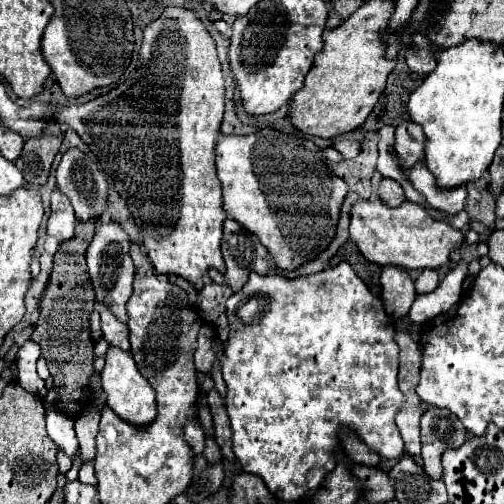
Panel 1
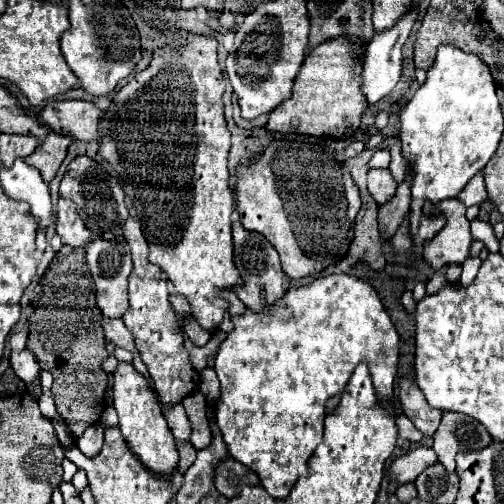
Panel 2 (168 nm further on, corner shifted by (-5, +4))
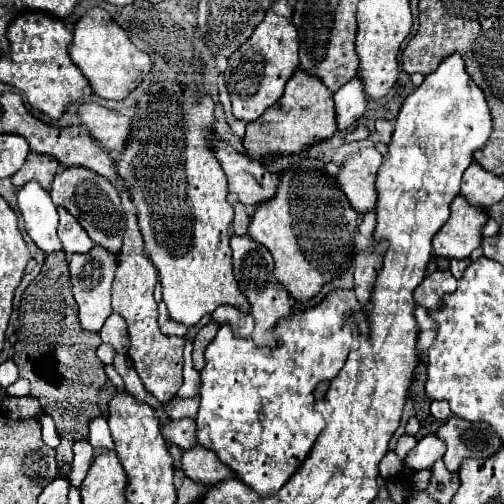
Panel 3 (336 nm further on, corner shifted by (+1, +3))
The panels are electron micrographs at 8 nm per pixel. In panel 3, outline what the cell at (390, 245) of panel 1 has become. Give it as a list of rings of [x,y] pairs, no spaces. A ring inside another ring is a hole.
[[[462,195],[454,197],[450,205],[450,219],[432,239],[434,253],[446,259],[470,257],[470,253],[480,247],[480,229],[486,219],[488,217],[482,207],[470,205]]]

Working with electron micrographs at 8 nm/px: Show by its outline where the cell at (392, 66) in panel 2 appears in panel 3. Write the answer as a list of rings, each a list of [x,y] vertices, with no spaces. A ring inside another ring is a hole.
[[[352,77],[342,89],[334,93],[334,103],[338,109],[338,129],[350,127],[358,117],[364,115],[366,111],[366,91],[362,85],[362,77]]]

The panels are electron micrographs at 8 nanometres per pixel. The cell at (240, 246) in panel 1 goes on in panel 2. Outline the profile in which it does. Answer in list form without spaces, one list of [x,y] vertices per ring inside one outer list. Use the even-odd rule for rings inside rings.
[[[240,222],[232,224],[232,236],[234,236],[234,264],[244,280],[244,286],[236,286],[234,292],[238,294],[238,298],[246,304],[248,310],[252,312],[262,312],[264,310],[264,298],[262,292],[272,296],[272,304],[276,300],[280,300],[280,296],[284,296],[284,272],[280,266],[280,258],[278,252],[274,250],[274,246],[258,232],[250,232],[246,230]]]

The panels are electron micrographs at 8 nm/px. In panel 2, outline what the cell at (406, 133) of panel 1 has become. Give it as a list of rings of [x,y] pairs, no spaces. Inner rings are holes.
[[[402,182],[394,194],[392,200],[388,200],[388,204],[378,208],[378,226],[380,226],[380,234],[384,240],[392,238],[394,232],[398,232],[404,216],[410,210],[410,192],[408,192],[408,182]]]

